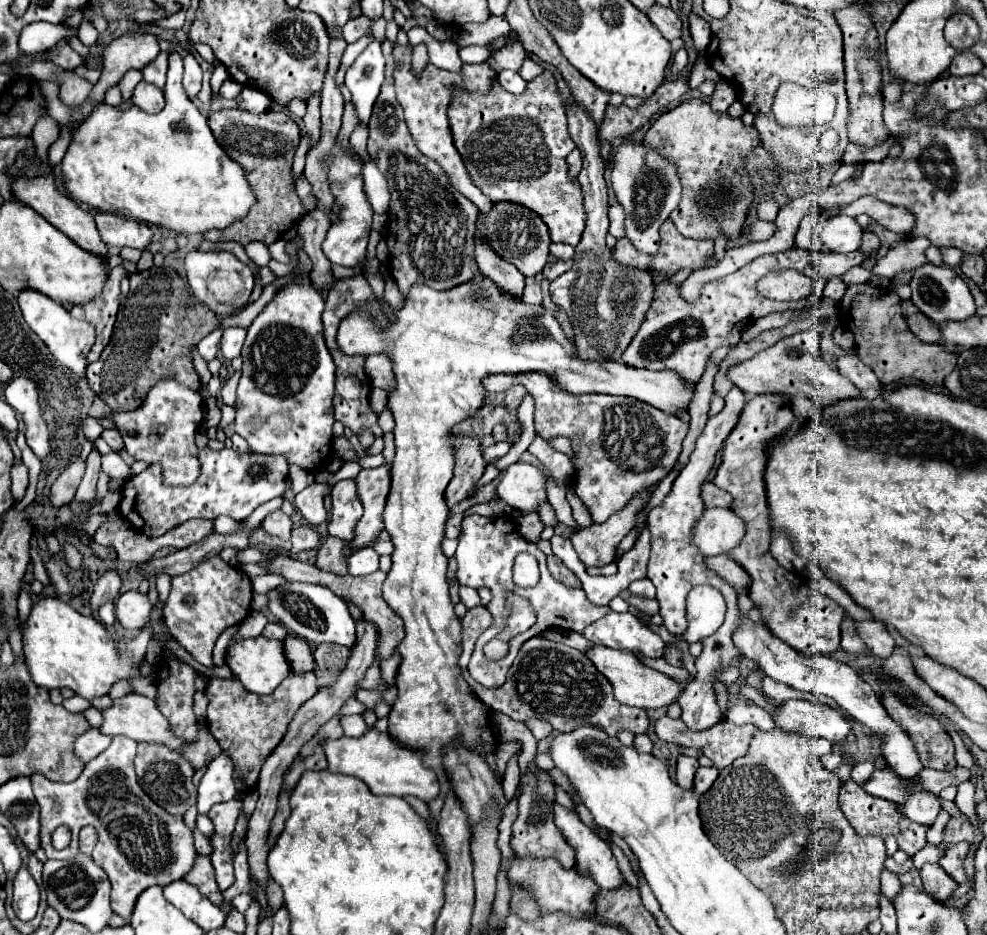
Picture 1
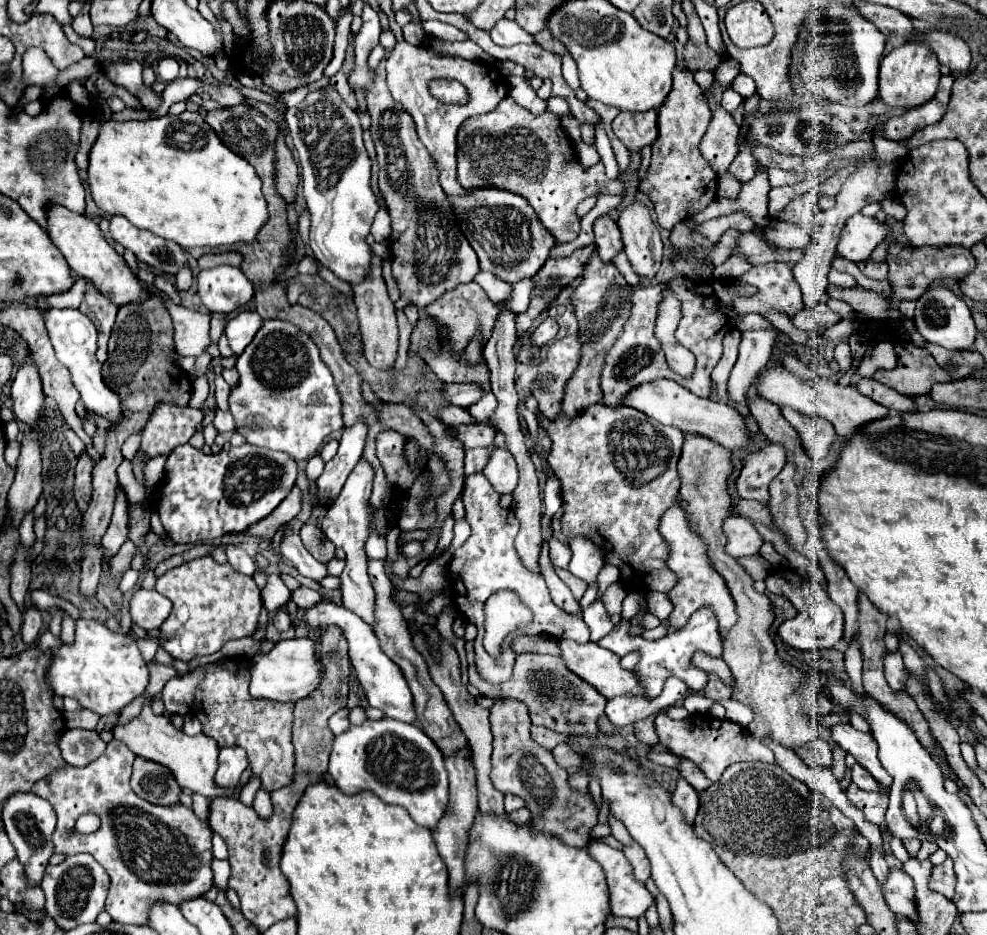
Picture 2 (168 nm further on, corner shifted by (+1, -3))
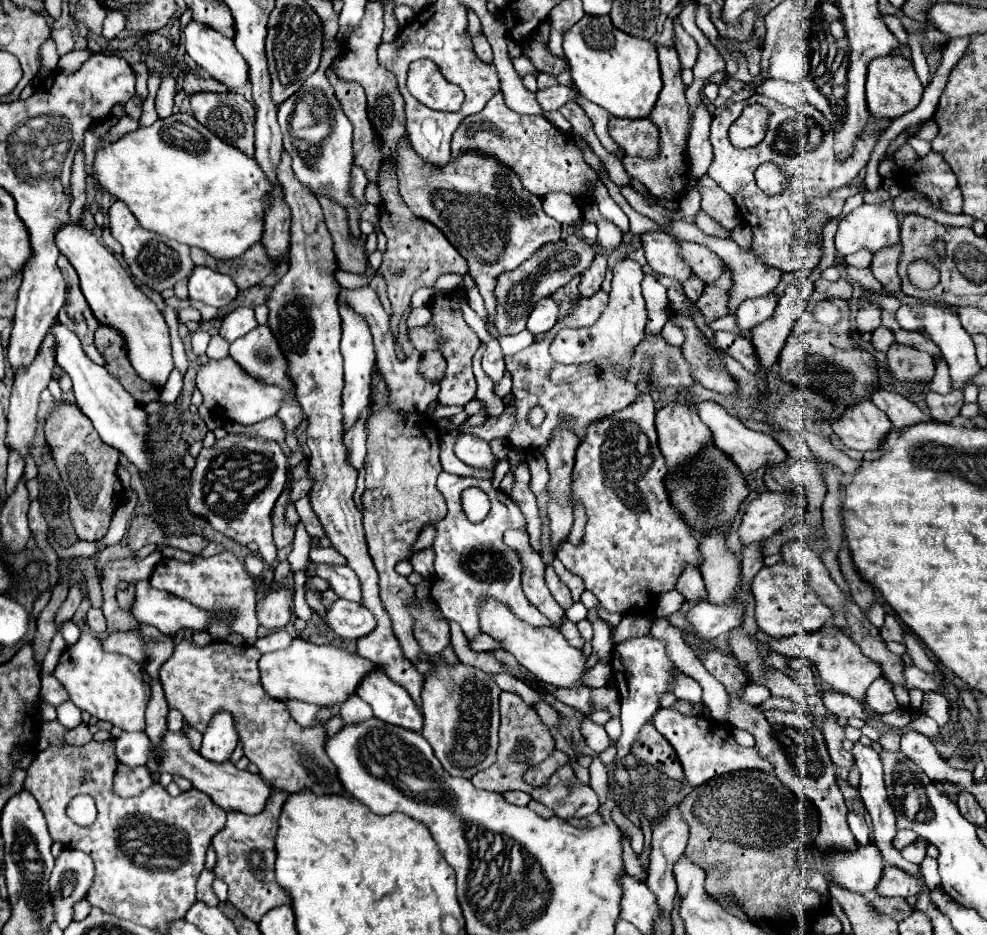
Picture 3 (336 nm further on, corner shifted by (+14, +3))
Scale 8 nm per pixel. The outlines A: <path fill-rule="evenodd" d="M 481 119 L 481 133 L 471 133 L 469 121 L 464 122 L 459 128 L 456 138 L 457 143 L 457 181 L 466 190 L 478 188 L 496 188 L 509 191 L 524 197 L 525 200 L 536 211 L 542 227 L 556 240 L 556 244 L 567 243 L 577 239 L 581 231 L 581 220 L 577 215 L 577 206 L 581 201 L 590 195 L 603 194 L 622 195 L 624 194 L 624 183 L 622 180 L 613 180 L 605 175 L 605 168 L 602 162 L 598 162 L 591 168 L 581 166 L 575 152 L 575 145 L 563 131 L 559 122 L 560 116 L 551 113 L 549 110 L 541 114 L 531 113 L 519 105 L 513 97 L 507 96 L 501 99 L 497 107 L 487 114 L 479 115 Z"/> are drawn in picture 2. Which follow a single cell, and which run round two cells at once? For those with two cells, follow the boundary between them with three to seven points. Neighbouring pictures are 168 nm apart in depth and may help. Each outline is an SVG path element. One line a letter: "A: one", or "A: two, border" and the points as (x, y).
A: one

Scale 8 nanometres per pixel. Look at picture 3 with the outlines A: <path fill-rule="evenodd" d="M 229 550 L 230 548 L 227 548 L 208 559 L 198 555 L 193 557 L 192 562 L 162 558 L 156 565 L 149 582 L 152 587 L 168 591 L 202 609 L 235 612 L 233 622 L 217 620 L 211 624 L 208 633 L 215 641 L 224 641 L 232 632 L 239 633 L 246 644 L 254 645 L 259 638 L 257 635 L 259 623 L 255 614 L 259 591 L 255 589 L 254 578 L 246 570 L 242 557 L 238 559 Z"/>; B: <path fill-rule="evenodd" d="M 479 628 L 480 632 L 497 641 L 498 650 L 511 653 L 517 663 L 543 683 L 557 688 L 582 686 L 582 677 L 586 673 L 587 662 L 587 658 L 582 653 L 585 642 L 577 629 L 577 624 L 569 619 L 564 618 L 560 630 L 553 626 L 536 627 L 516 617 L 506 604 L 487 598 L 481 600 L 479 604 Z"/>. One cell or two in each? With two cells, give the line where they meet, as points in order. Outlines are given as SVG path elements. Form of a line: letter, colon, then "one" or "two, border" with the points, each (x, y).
A: one
B: two, border (559, 630), (570, 645), (581, 650)

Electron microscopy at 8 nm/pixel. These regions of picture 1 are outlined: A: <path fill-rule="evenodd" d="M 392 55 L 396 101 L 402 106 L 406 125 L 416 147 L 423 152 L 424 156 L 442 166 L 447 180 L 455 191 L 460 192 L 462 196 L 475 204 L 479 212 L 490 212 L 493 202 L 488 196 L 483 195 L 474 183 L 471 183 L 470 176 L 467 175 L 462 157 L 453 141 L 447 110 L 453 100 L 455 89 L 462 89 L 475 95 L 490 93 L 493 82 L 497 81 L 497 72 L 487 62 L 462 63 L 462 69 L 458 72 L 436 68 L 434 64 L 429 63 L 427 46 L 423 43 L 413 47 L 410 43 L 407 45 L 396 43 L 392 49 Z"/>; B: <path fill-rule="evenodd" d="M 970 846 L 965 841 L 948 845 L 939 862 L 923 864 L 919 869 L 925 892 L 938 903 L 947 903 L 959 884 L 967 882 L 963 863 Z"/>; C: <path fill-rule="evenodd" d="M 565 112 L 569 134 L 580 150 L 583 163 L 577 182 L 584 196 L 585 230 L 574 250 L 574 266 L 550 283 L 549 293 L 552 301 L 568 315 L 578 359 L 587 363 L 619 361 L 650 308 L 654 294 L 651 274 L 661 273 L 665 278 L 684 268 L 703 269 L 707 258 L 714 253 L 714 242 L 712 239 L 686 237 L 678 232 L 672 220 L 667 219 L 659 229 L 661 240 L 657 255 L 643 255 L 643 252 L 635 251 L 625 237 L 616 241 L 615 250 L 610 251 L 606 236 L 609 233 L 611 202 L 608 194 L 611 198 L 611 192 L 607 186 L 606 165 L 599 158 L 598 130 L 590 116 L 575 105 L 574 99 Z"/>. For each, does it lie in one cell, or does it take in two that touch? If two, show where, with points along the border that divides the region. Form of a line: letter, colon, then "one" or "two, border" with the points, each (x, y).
A: two, border (413, 47), (411, 68), (415, 72), (419, 72), (428, 63)
B: two, border (936, 863), (948, 874), (958, 885)
C: two, border (613, 251), (612, 257), (616, 261), (626, 266), (639, 267), (651, 273)

